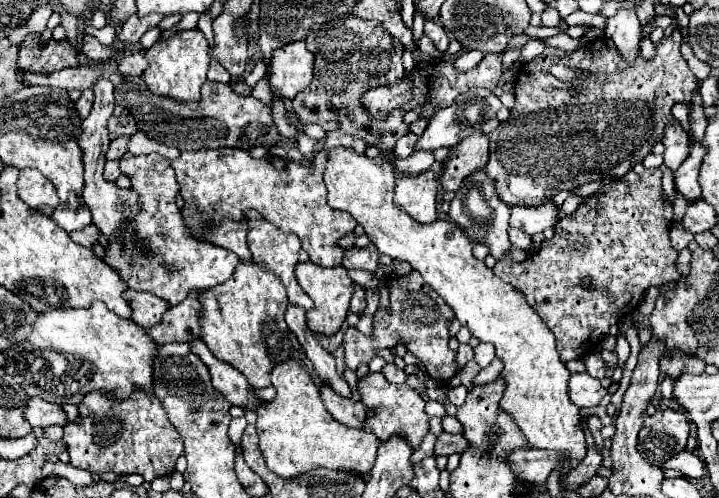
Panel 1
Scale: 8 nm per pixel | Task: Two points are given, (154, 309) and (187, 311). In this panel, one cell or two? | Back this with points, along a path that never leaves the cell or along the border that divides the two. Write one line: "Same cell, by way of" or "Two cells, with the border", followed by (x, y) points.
Two cells, with the border (147, 331), (150, 328), (157, 326), (162, 321), (164, 314), (171, 308), (171, 306)

